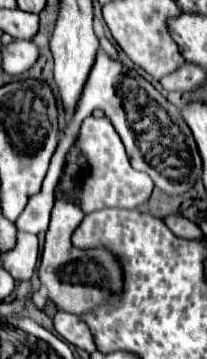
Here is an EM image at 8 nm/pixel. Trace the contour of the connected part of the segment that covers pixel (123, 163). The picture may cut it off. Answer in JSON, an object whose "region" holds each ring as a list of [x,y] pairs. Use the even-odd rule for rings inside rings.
{"region":[[[87,117],[81,125],[81,133],[77,135],[77,147],[79,153],[85,157],[85,171],[67,199],[79,205],[81,211],[91,213],[105,207],[137,209],[149,199],[153,181],[145,173],[139,173],[131,167],[121,137],[117,135],[113,123],[109,123],[109,117]]]}

